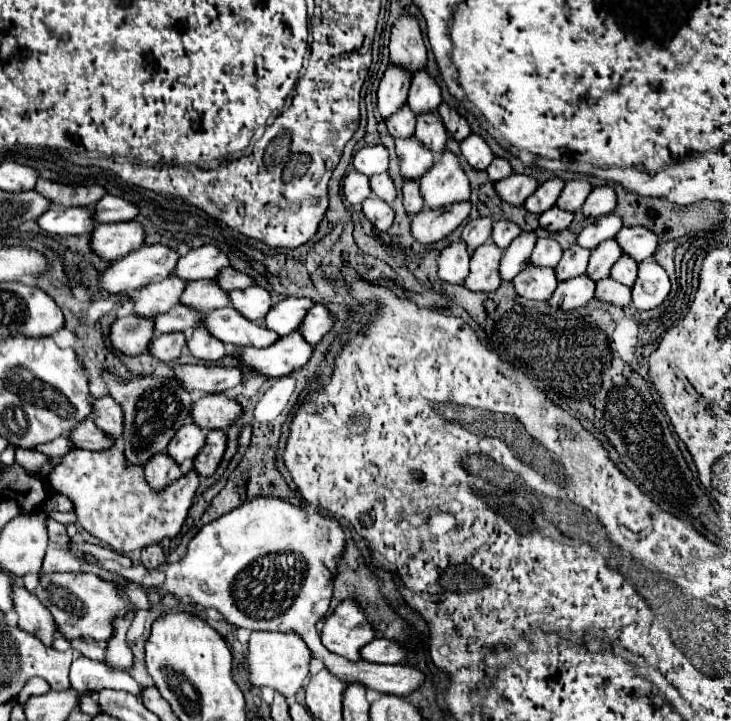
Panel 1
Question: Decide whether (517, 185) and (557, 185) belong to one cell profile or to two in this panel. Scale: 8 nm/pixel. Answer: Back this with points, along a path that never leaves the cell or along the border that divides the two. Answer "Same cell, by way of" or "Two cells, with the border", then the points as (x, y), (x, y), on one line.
Two cells, with the border (524, 205), (525, 200), (529, 198), (529, 196), (533, 194), (535, 190), (537, 190), (539, 185)

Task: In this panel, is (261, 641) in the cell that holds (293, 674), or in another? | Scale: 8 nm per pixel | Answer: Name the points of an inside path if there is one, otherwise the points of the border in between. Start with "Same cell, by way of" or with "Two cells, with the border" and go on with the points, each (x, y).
Same cell, by way of (276, 658)

